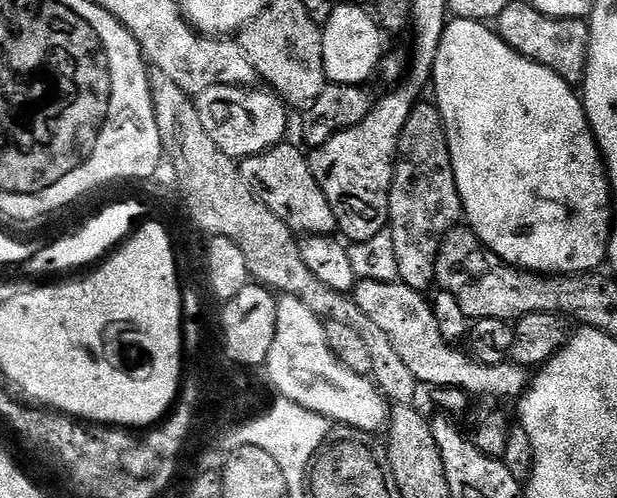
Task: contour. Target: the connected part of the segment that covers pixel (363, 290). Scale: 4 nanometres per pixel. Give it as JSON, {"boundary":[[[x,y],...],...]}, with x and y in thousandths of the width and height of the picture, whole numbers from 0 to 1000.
{"boundary":[[[590,558],[577,564],[572,584],[575,608],[606,643],[630,675],[637,699],[656,723],[663,747],[669,747],[674,769],[695,779],[726,775],[757,785],[760,793],[791,791],[796,799],[840,801],[857,773],[857,743],[851,735],[836,735],[823,723],[804,735],[784,735],[770,725],[762,709],[742,703],[742,693],[726,691],[721,675],[708,659],[708,643],[702,643],[699,608],[684,588],[663,578],[655,566],[619,566]]]}

